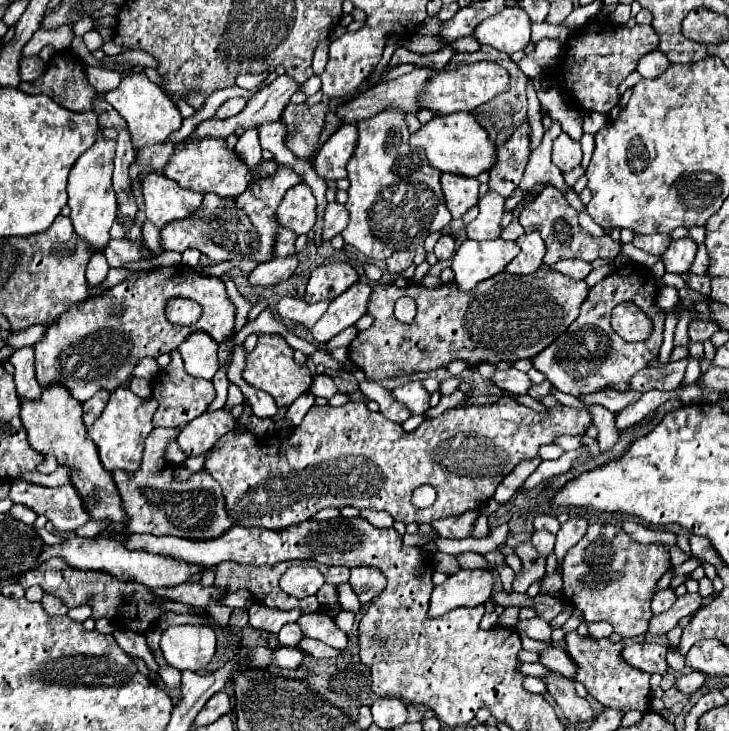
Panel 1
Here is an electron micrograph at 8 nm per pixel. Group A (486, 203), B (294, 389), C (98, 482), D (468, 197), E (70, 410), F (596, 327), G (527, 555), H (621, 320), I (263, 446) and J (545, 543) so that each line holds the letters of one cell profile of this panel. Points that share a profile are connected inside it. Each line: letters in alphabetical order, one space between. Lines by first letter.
A
B
C E
D
F
G
H
I
J

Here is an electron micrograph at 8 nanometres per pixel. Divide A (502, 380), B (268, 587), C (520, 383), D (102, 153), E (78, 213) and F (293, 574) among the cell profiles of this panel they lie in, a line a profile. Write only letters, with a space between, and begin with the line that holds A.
A C
B
D E
F

